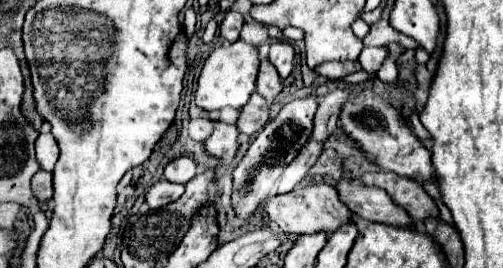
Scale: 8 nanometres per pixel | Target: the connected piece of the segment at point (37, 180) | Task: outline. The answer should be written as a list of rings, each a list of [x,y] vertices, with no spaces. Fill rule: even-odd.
[[[43,169],[33,177],[31,189],[33,189],[33,195],[39,199],[39,203],[49,203],[51,201],[51,195],[53,195],[51,179],[53,179],[53,175],[43,171]]]

